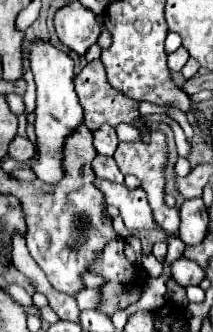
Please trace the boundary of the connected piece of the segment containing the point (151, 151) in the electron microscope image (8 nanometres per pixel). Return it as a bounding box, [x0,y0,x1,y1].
[114,120,180,232]

